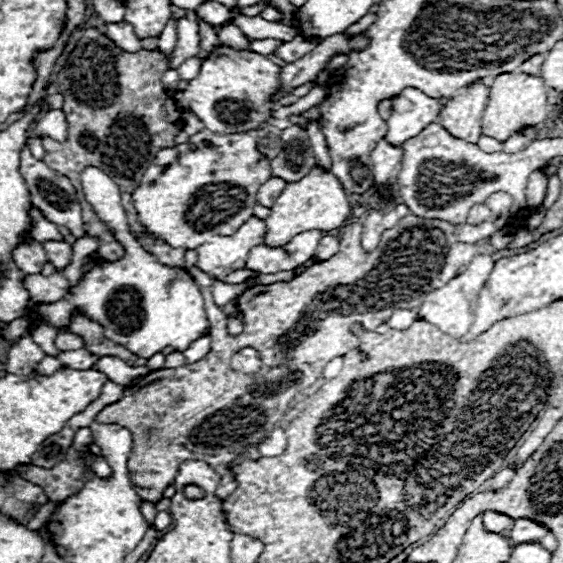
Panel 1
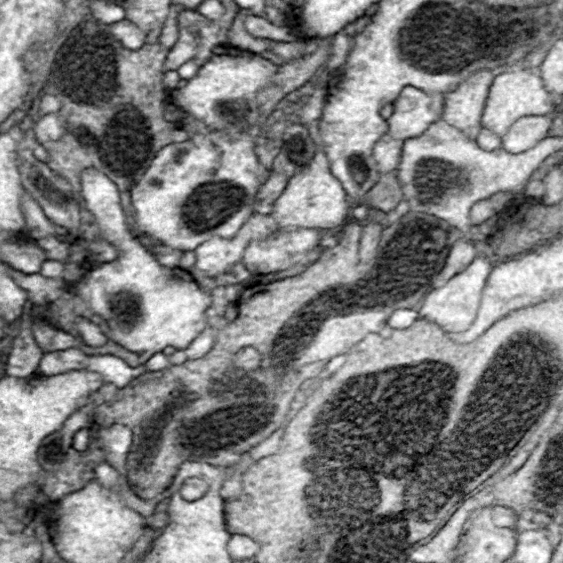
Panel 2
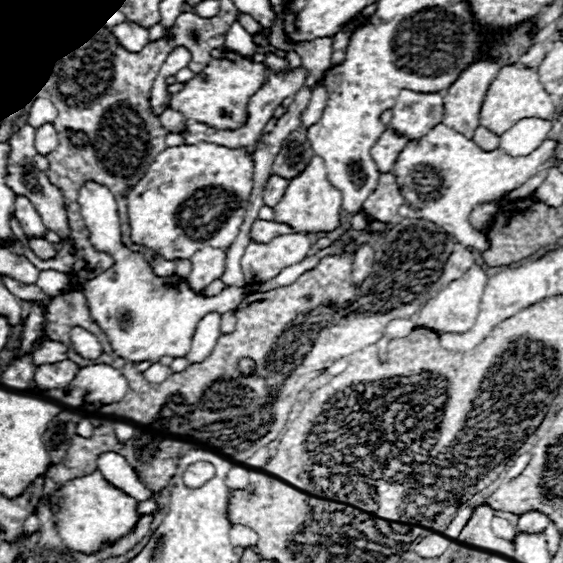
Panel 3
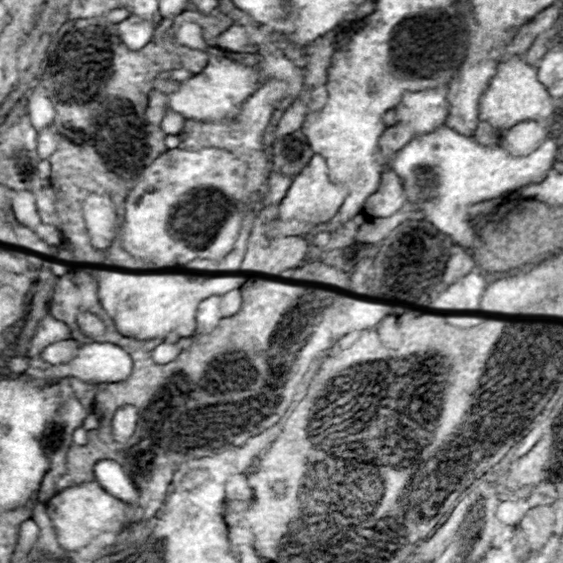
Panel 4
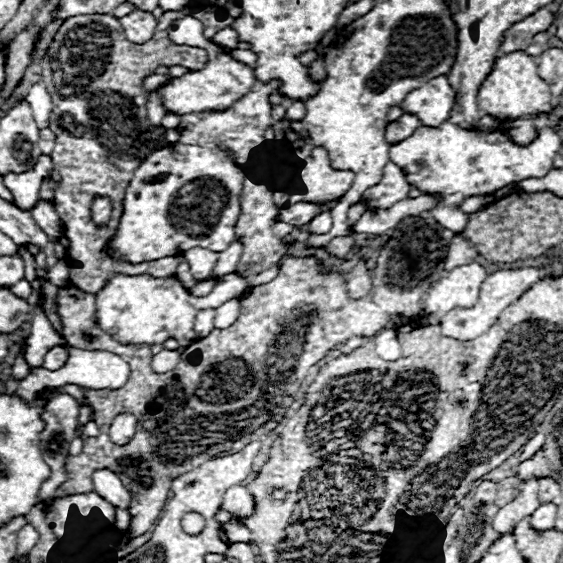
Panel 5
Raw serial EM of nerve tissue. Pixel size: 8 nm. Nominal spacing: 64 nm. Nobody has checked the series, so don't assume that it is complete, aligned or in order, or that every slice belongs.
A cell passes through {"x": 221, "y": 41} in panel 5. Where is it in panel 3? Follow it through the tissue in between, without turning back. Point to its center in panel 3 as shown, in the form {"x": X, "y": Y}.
{"x": 239, "y": 41}

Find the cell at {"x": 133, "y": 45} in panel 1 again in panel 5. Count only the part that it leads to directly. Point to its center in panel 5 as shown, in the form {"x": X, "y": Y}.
{"x": 138, "y": 27}

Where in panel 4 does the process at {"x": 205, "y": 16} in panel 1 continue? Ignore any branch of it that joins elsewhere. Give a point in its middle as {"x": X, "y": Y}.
{"x": 205, "y": 3}

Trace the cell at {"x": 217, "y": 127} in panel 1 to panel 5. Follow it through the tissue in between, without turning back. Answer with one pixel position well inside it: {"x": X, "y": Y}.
{"x": 224, "y": 81}

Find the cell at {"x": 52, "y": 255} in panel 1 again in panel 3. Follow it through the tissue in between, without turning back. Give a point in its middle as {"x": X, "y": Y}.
{"x": 43, "y": 249}

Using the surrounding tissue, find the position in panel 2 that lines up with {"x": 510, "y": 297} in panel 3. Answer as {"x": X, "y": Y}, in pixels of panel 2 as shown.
{"x": 512, "y": 290}

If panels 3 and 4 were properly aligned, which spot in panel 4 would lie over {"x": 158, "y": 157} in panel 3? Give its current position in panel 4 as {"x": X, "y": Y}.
{"x": 158, "y": 159}

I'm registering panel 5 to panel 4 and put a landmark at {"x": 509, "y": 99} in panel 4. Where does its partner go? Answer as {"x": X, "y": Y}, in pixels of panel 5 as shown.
{"x": 510, "y": 95}

